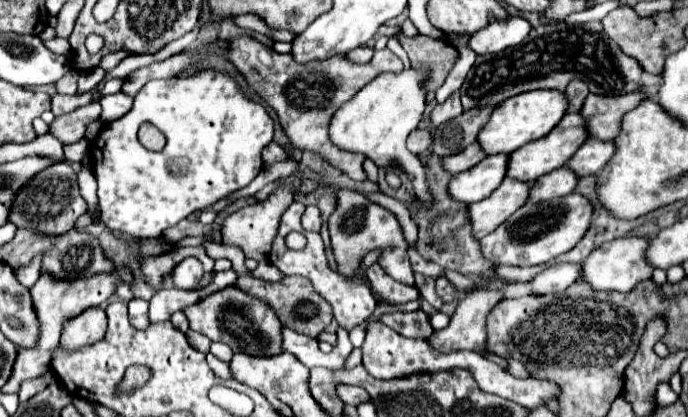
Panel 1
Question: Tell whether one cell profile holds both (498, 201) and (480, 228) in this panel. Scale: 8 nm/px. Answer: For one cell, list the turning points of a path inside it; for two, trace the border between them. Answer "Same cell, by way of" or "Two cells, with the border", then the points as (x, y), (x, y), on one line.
Same cell, by way of (492, 215)

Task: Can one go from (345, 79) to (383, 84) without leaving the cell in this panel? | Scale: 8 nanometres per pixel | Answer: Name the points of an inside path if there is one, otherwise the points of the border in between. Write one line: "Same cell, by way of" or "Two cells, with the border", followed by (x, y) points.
Two cells, with the border (332, 117), (346, 101), (354, 97), (362, 87), (370, 84), (378, 75), (387, 72), (399, 73), (404, 70), (402, 61), (390, 49), (386, 48)

